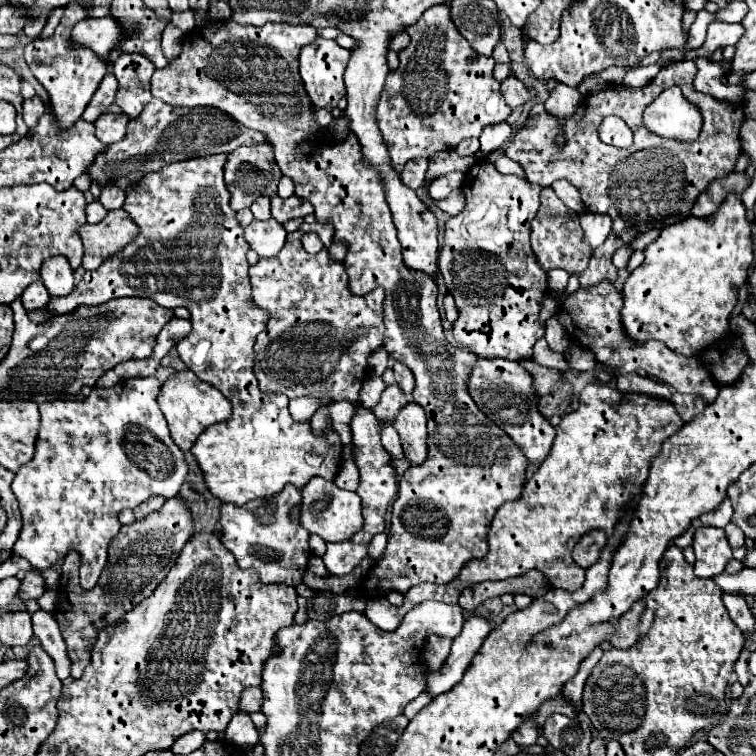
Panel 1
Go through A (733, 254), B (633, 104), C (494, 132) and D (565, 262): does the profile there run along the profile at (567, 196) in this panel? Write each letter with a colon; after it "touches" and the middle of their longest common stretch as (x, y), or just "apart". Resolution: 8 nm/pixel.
A: apart
B: touches (575, 187)
C: apart
D: touches (562, 201)

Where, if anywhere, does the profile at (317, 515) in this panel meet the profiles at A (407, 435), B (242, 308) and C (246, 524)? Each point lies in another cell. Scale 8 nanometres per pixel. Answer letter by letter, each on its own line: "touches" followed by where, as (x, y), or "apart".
A: apart
B: touches (318, 476)
C: touches (303, 526)

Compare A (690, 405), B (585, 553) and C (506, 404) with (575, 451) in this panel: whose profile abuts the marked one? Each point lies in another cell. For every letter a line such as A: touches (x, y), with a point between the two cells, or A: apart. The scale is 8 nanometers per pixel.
A: touches (676, 411)
B: touches (578, 540)
C: touches (551, 446)

